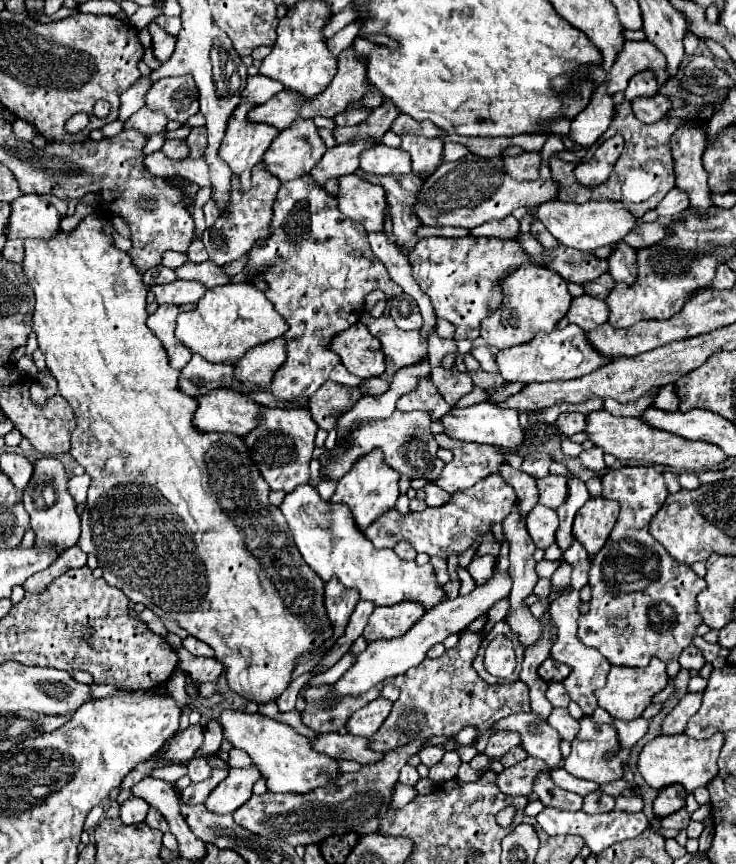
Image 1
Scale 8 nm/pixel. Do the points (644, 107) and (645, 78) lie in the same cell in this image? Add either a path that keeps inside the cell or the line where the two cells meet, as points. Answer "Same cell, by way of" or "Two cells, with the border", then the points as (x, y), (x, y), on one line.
Two cells, with the border (632, 103), (636, 101), (637, 98), (653, 97), (654, 95), (657, 95), (659, 93)

